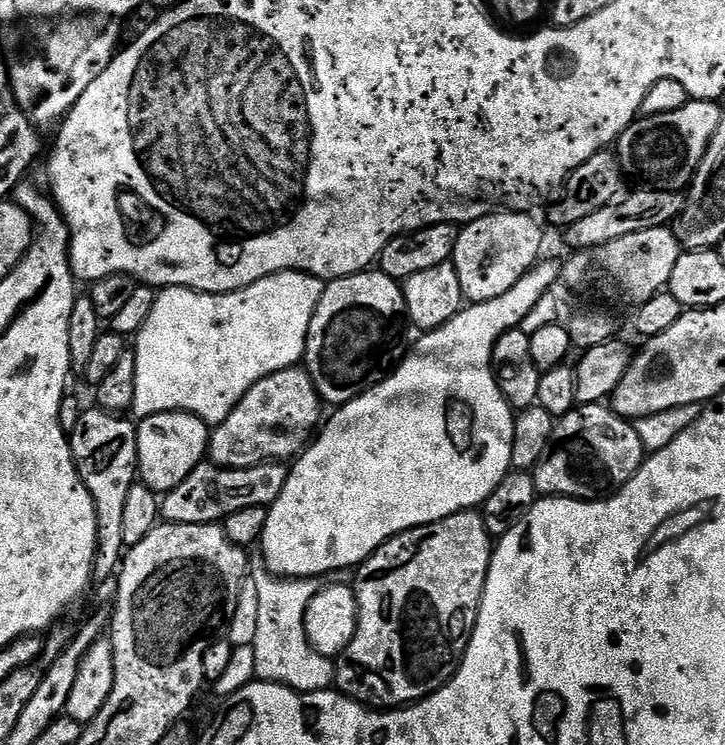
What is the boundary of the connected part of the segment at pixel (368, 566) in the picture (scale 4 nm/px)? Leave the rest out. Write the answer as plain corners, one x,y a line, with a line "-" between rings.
476,510
450,514
433,524
423,524
417,528
400,532
393,540
386,541
373,556
369,556
363,564
355,569
354,589
357,602
357,628
353,640
335,661
335,687
344,695
349,696
351,700
357,700
359,704
373,710
395,710
409,704
415,704
417,700
423,700
425,696
437,692
455,674
456,667
460,664
460,660
464,657
464,651
468,648
478,618
478,610
482,602
482,594
486,586
488,567
492,561
493,551
494,537
486,530
483,515

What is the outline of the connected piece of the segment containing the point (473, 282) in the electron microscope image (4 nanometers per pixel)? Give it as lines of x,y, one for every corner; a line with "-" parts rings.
501,210
460,228
451,263
458,270
458,282
462,282
465,301
481,304
497,300
510,290
510,286
514,286
514,282
532,271
541,259
540,247
544,244
544,232
534,217
527,212

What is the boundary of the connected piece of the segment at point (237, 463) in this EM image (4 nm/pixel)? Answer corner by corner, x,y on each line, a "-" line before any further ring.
297,366
278,370
278,374
270,374
262,378
262,382
250,386
242,402
234,406
230,418
211,429
207,459
217,468
253,468
269,462
291,461
308,447
314,433
321,427
320,408
322,401
307,368

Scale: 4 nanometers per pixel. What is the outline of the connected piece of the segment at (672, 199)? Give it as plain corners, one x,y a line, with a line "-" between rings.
647,186
641,187
641,192
629,191
628,197
615,206
606,206
579,222
574,222
563,233
564,240
572,250
591,250
606,246
606,242
614,242
614,238
622,238
626,234
638,234
641,230
654,230
655,228
667,228
682,213
686,203
683,191
667,192

